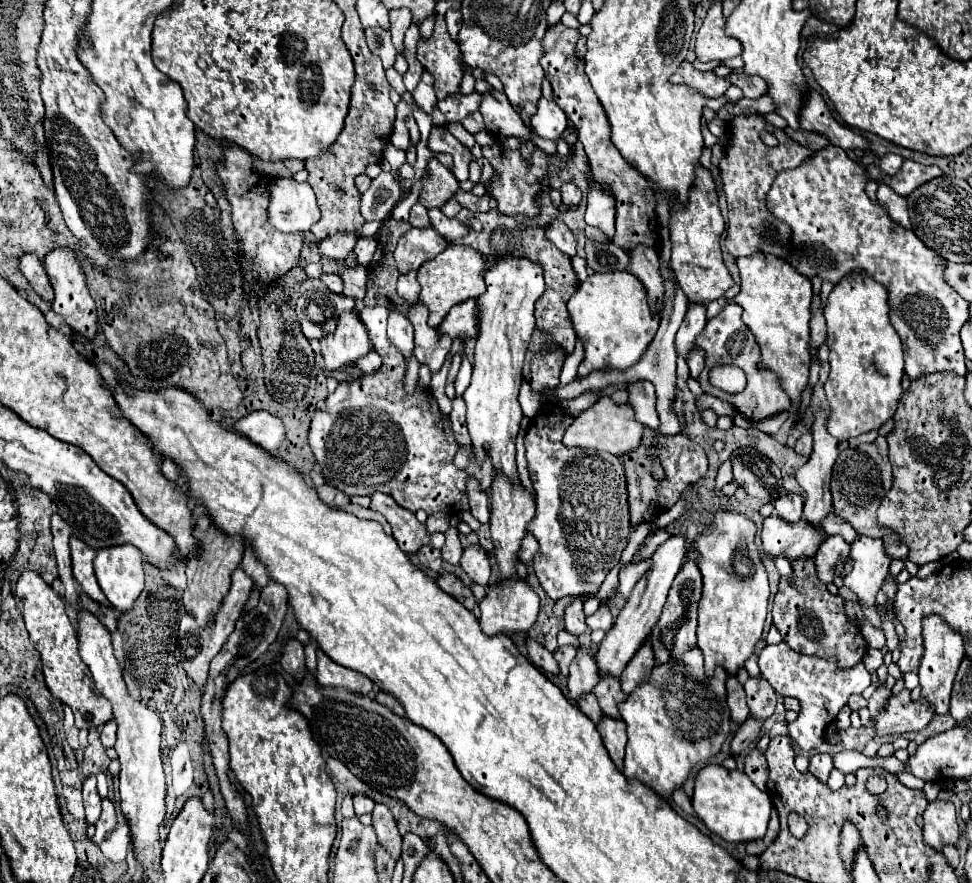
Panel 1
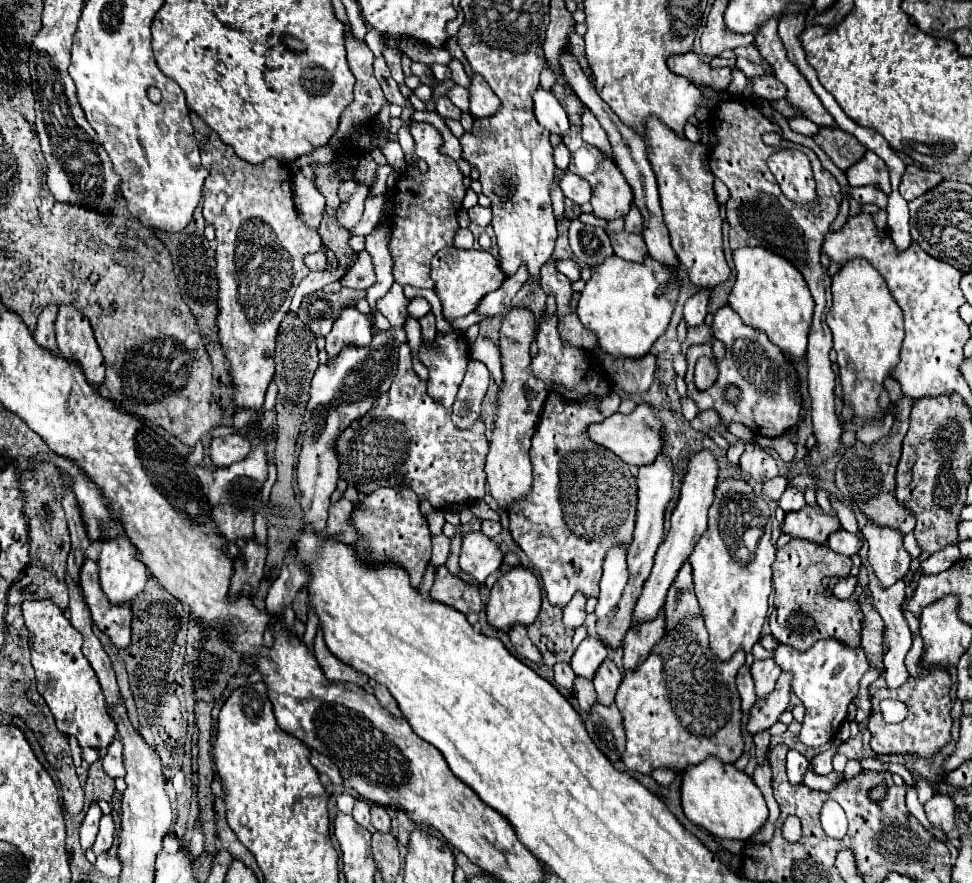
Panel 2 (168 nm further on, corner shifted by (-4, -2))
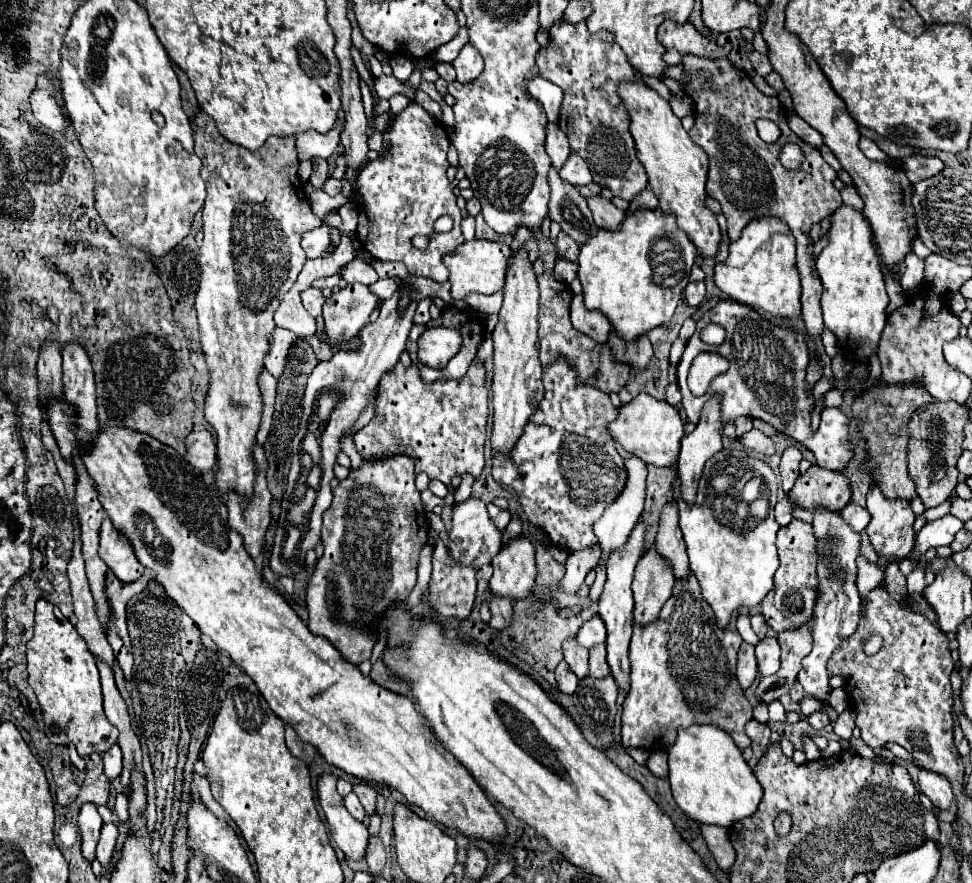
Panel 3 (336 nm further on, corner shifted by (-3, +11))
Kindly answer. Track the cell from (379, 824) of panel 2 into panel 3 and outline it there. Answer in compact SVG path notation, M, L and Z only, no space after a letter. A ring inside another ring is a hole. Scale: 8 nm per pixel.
M357 784L355 788L355 794L359 796L359 800L361 800L361 804L363 804L363 808L365 808L365 812L371 816L371 814L375 814L375 806L377 806L377 792L373 790L373 786L369 786L369 784Z

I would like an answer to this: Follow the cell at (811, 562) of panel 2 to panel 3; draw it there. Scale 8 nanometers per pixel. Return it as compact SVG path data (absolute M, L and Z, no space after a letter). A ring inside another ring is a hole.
M791 520L789 526L777 532L777 550L779 550L779 568L775 572L775 588L761 602L763 616L767 624L777 632L797 630L811 620L811 614L819 596L819 576L817 576L817 538L813 526L801 520Z

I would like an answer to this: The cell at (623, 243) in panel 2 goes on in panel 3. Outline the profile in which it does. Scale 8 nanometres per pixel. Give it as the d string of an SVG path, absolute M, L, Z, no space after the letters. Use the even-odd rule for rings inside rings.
M593 196L589 198L589 208L593 210L593 218L595 218L595 224L603 230L619 230L619 226L625 222L625 216L627 212L615 208L611 204L611 200L605 200L601 196Z

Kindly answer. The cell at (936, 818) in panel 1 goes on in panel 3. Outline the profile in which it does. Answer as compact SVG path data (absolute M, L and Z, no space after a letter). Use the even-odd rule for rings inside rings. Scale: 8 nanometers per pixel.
M921 770L919 772L919 790L941 810L947 810L953 802L951 784L941 774Z

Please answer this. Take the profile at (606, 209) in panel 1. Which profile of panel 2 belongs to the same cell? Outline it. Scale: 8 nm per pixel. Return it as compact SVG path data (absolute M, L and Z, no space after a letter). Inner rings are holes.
M556 81L550 91L554 93L554 97L562 103L562 107L564 107L566 113L568 113L570 129L562 135L562 143L568 147L568 151L570 151L570 155L572 155L572 161L570 161L570 167L568 167L568 169L570 169L574 175L578 175L578 177L582 177L582 179L586 179L586 181L590 183L590 187L592 187L592 201L590 201L590 203L592 203L592 207L594 207L594 215L596 215L596 217L604 217L604 219L608 219L608 221L618 219L618 217L624 217L624 215L630 211L630 207L632 207L632 199L634 199L632 189L630 189L630 185L626 183L626 179L624 179L624 175L620 173L620 169L616 167L616 163L614 163L608 155L604 155L604 153L598 151L596 147L588 145L588 143L580 137L580 111L584 111L580 99L576 99L574 91L572 91L566 83L560 83L560 81Z

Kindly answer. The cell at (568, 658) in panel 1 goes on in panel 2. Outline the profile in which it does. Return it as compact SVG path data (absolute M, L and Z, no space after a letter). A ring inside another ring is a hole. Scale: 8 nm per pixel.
M556 663L554 665L554 681L560 685L560 687L564 687L564 689L572 689L574 687L574 671L570 669L570 665L568 663Z

